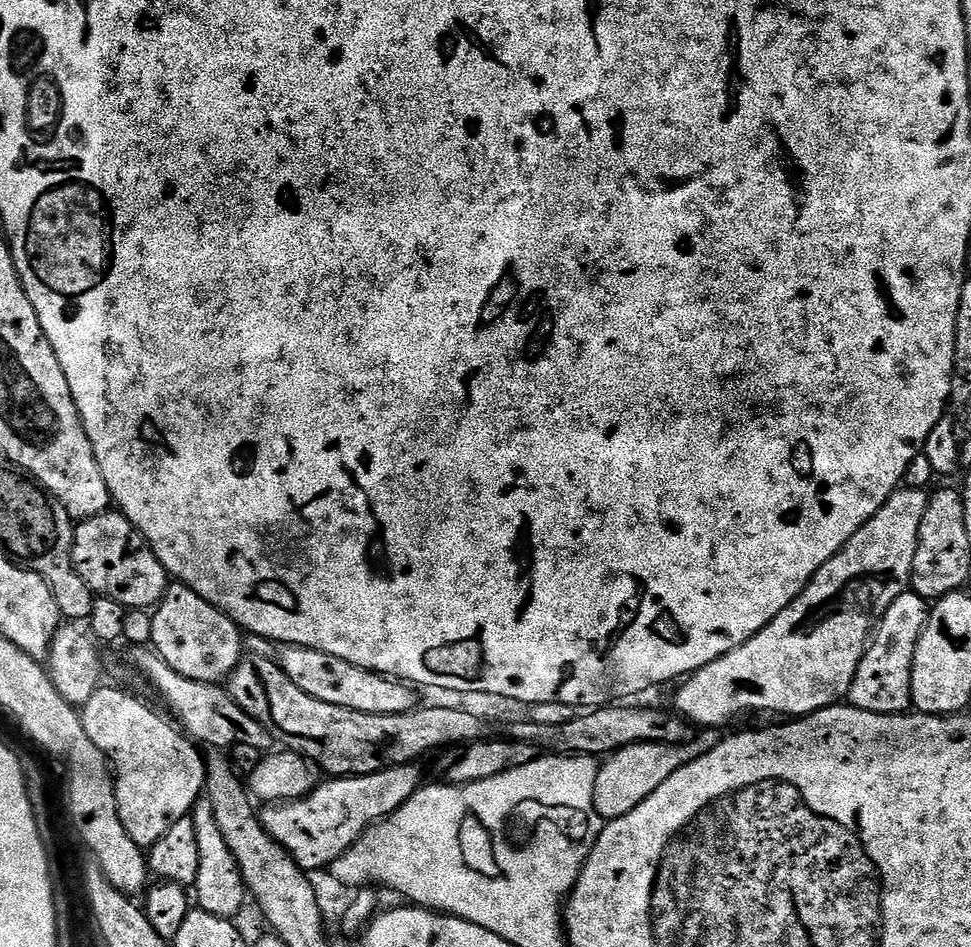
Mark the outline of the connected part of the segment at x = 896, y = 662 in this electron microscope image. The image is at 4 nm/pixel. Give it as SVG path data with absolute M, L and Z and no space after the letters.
M911 590L901 591L899 596L890 602L890 606L883 609L880 624L875 625L870 636L870 643L865 647L863 656L860 657L856 673L852 679L852 684L848 687L846 700L851 707L867 712L877 712L883 716L900 714L909 707L910 697L908 695L908 682L910 680L910 670L912 669L912 658L918 638L924 629L924 623L928 620L930 608L924 597Z

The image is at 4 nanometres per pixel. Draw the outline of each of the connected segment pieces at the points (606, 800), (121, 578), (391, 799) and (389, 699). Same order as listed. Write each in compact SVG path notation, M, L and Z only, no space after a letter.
M645 742L627 744L625 748L611 753L597 767L596 779L592 781L591 811L593 813L596 811L601 816L601 821L607 822L617 820L619 816L634 810L651 792L658 790L658 786L662 786L662 782L666 782L666 778L670 778L672 772L676 771L678 767L676 751L675 747L668 744Z
M105 510L81 521L76 528L70 548L70 560L73 564L70 568L86 592L112 600L128 610L144 608L157 599L155 578L136 576L136 560L132 557L131 546L128 545L130 525L119 512Z
M403 764L365 776L328 778L303 798L273 803L260 820L269 840L305 873L327 869L367 828L397 812L422 786L419 767Z
M288 646L281 652L284 653L280 656L279 671L298 690L305 692L310 698L316 698L318 702L324 702L335 708L361 712L362 714L406 714L412 712L418 706L417 689L407 682L379 676L376 672L367 672L365 668L356 668L352 664L343 664L341 660L335 660L333 656L323 656L321 652L310 652L307 648Z

